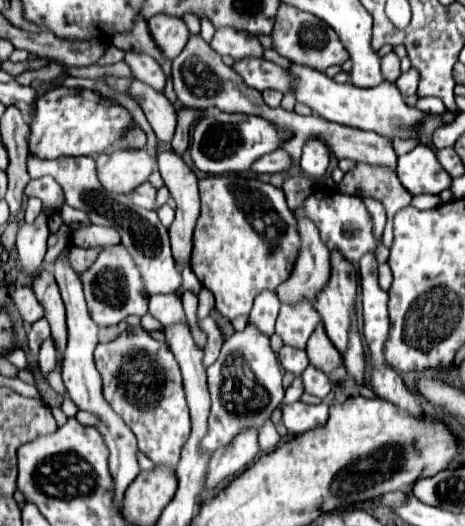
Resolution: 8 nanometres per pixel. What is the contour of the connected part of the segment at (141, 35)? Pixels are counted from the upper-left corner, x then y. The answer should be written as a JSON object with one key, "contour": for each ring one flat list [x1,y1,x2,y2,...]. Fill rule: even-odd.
{"contour":[[137,16,131,32,115,34,111,38,111,42,113,42,113,46,121,48,123,52,133,50,133,52,143,52,143,54,155,56,155,60,157,60,157,64,161,64,163,72,167,76,171,76,171,60,165,60,165,56,161,56,161,50,157,48,157,44,153,44,153,36,149,36,149,26,143,16]]}

